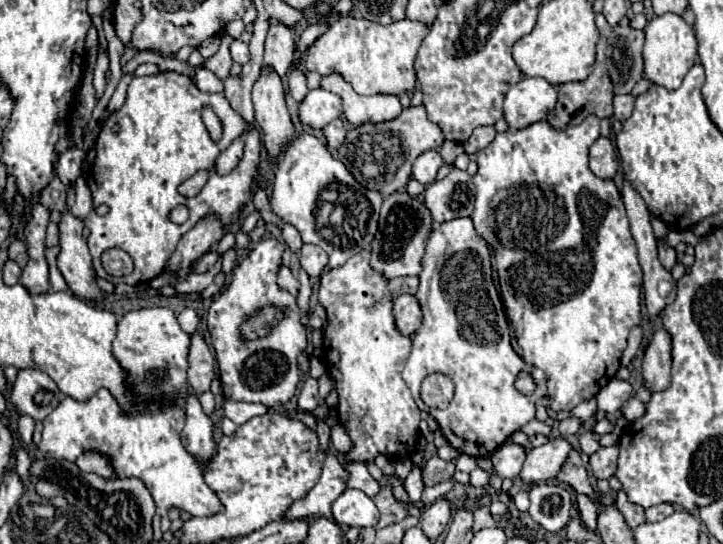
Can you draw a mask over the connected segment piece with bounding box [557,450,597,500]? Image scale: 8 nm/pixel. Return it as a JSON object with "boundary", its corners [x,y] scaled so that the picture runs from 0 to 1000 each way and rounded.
{"boundary":[[[790,827],[784,846],[779,849],[773,871],[770,871],[770,882],[779,886],[779,890],[787,890],[790,897],[795,897],[795,904],[804,904],[804,908],[812,908],[815,915],[826,915],[826,908],[820,904],[817,890],[815,890],[815,879],[812,879],[812,864],[804,849],[804,838],[798,827]]]}

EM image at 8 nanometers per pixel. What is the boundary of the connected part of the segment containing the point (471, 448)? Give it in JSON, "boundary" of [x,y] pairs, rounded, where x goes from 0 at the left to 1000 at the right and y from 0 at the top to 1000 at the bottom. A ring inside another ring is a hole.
{"boundary":[[[629,401],[624,408],[613,408],[610,415],[604,415],[593,430],[593,445],[591,445],[582,489],[585,496],[580,504],[580,533],[574,540],[582,563],[582,599],[568,621],[571,643],[557,676],[557,699],[563,702],[580,754],[593,757],[604,772],[613,801],[621,809],[627,824],[649,838],[676,838],[712,790],[718,790],[726,776],[740,768],[740,739],[757,724],[754,688],[743,676],[729,673],[715,654],[715,647],[707,640],[707,614],[704,614],[701,585],[698,585],[696,559],[682,522],[682,507],[679,507],[676,452],[674,445],[668,445],[668,438],[657,430],[651,401]],[[596,684],[610,684],[629,702],[629,728],[618,754],[585,750],[585,735],[580,732],[580,710],[585,695]],[[721,684],[729,684],[740,702],[740,721],[732,728],[721,724],[712,713],[712,699]]]}

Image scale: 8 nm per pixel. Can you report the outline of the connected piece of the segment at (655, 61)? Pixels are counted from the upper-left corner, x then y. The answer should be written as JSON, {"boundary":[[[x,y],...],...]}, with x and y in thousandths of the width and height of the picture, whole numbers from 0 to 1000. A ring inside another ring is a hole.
{"boundary":[[[917,26],[906,29],[892,48],[892,85],[889,85],[889,110],[892,110],[892,143],[909,158],[923,165],[936,165],[945,151],[945,140],[959,121],[964,103],[964,74],[959,51],[936,26]]]}

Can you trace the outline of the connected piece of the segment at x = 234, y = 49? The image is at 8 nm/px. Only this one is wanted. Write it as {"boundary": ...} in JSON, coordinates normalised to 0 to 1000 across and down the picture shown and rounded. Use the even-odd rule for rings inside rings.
{"boundary":[[[325,74],[320,81],[320,103],[322,103],[322,110],[328,118],[342,118],[344,114],[344,88],[342,88],[342,81],[333,77],[333,74]]]}

